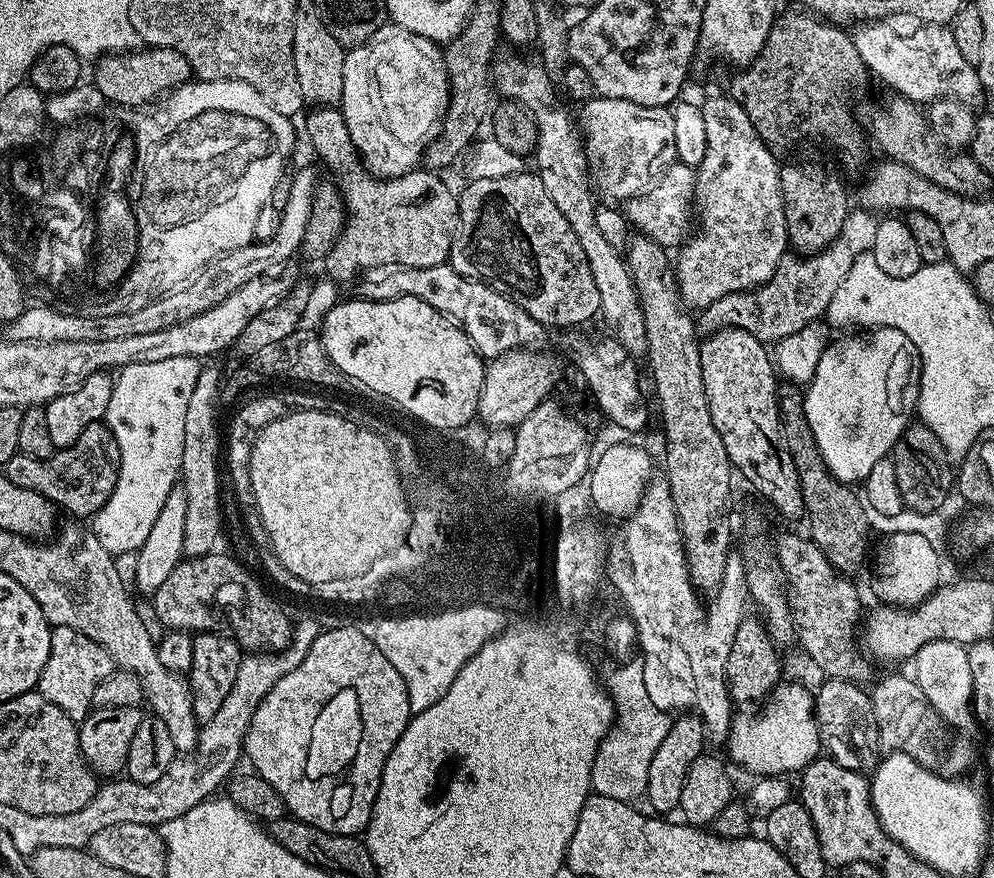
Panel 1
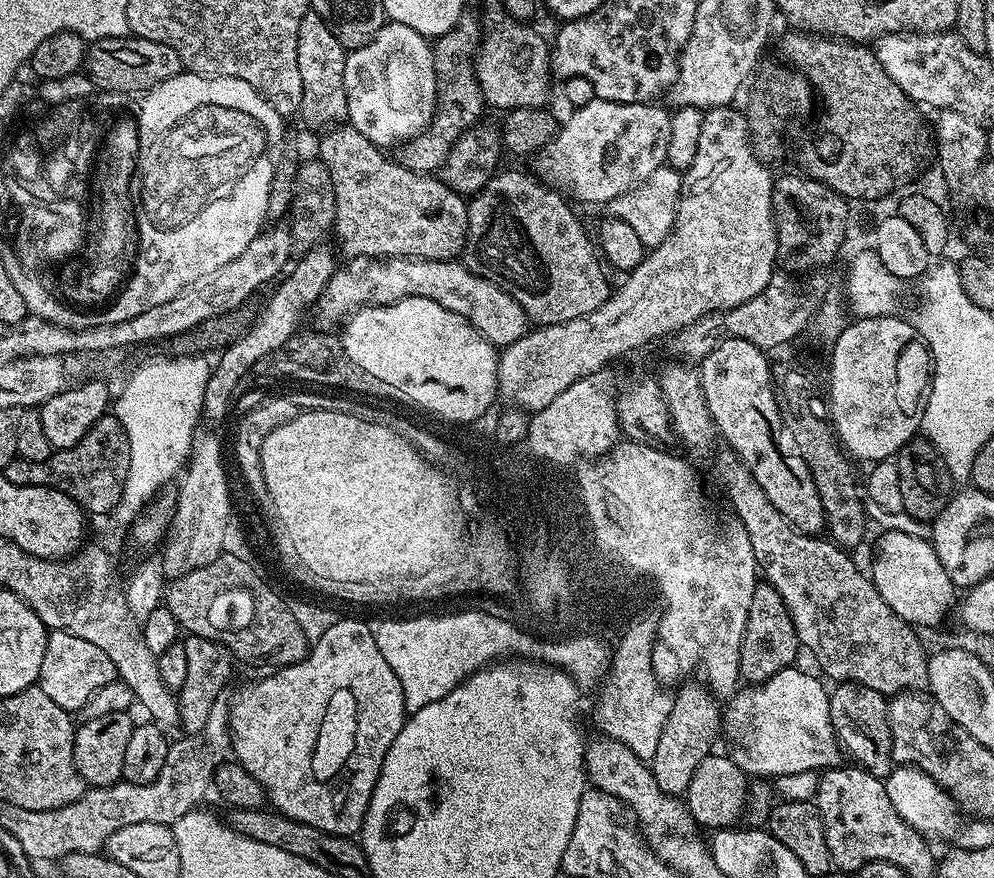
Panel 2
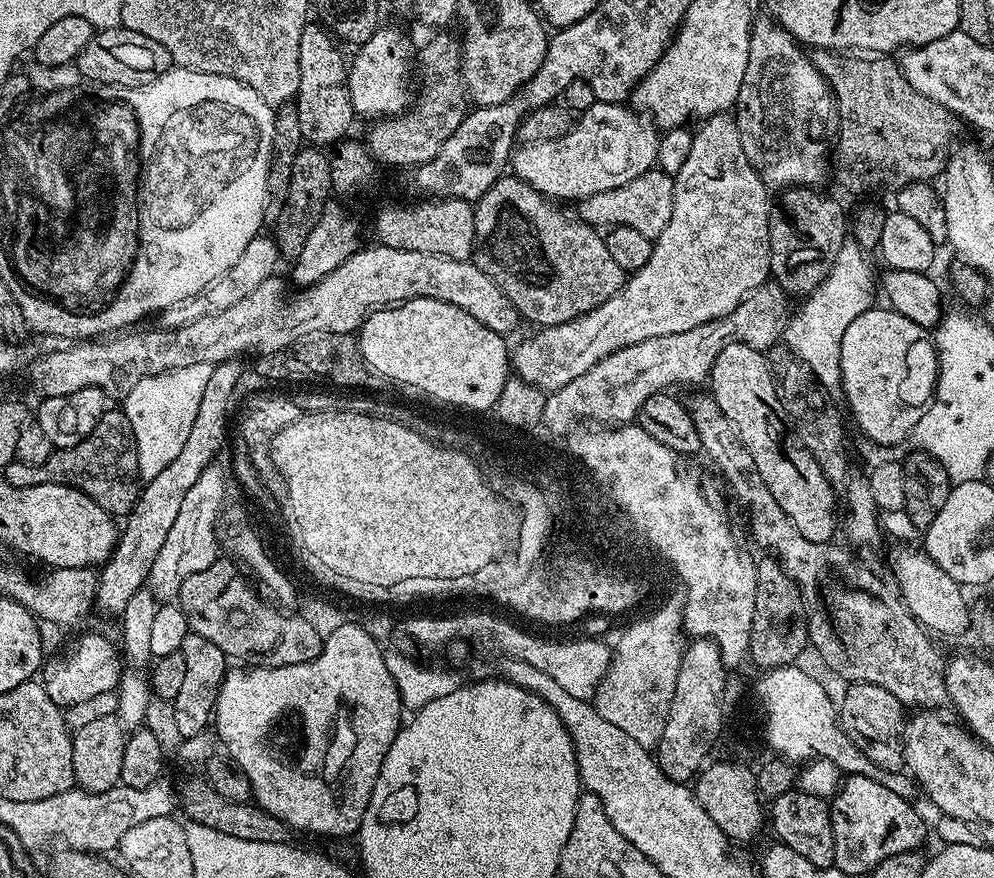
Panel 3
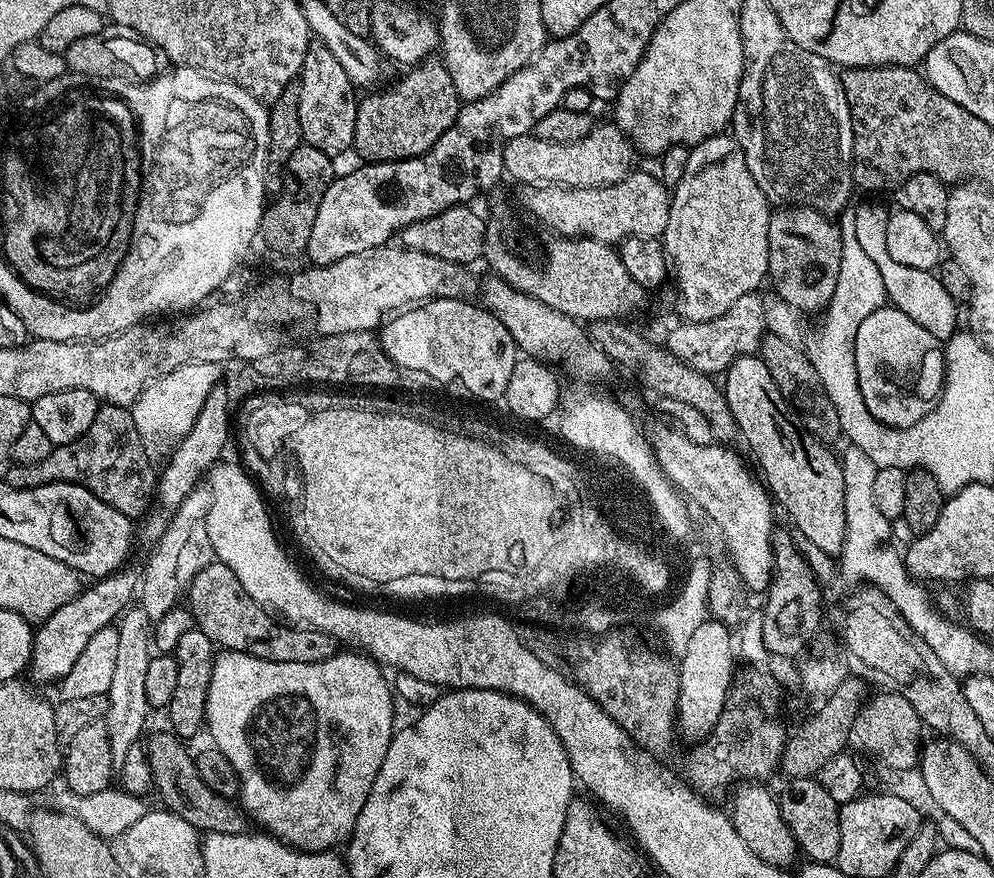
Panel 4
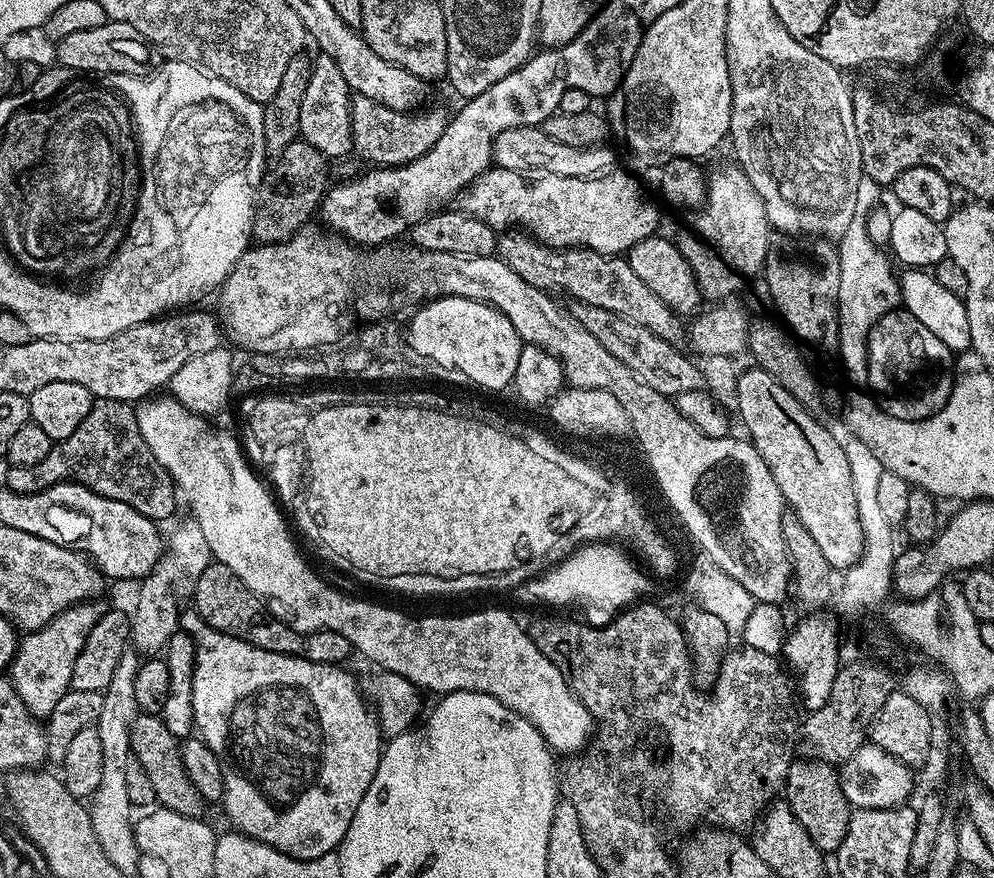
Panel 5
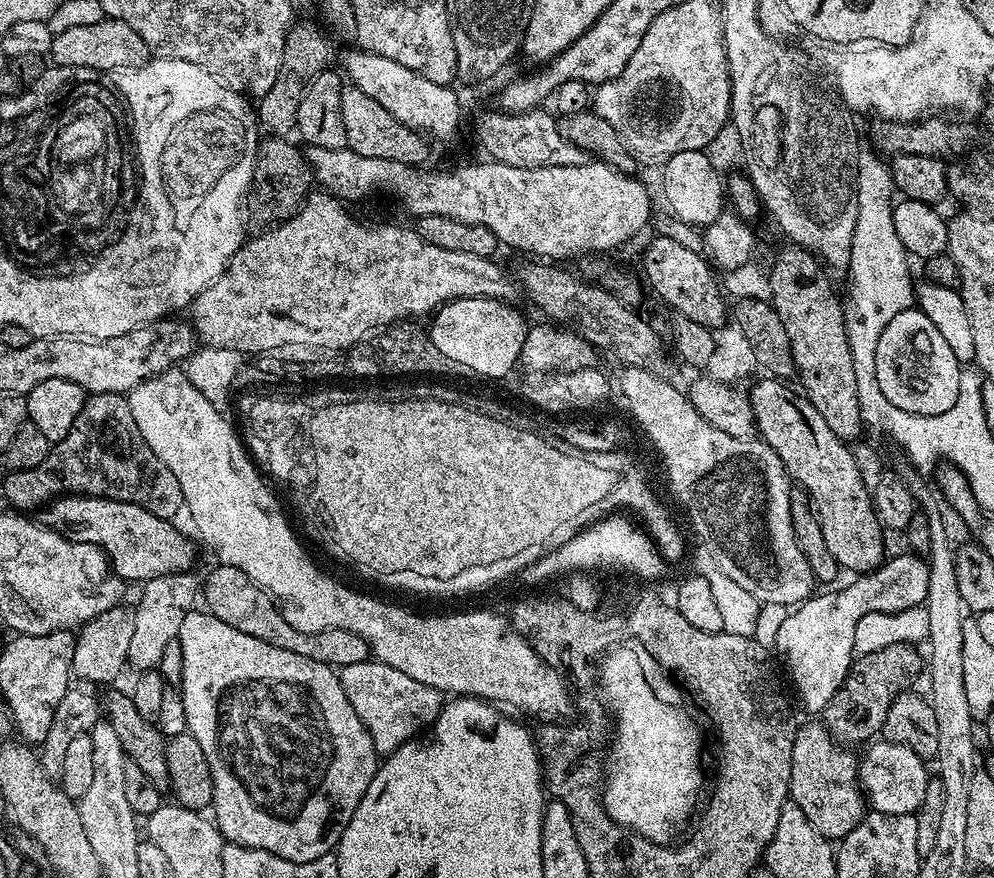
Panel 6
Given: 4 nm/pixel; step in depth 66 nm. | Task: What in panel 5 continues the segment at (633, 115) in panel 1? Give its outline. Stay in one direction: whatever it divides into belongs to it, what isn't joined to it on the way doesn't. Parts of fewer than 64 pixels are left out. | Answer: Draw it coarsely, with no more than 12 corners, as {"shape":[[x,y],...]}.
{"shape":[[540,126],[502,130],[497,168],[583,180],[617,167],[608,146],[562,146]]}

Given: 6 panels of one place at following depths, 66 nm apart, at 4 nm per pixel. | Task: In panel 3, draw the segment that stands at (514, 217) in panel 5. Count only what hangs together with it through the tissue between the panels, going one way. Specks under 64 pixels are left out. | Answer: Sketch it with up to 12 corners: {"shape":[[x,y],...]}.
{"shape":[[647,172],[579,201],[604,230],[655,238],[674,210],[673,177]]}

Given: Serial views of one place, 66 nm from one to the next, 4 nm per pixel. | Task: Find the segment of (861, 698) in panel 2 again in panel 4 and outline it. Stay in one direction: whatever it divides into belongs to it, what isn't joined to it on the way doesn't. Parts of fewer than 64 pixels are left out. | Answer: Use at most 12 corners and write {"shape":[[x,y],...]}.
{"shape":[[897,692],[867,697],[851,747],[894,771],[917,767],[918,710]]}

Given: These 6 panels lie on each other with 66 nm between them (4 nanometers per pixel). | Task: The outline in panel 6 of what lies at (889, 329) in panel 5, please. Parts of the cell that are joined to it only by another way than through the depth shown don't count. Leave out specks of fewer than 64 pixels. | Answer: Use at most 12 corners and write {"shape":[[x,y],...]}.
{"shape":[[916,306],[882,330],[878,390],[911,414],[958,398],[962,363]]}

